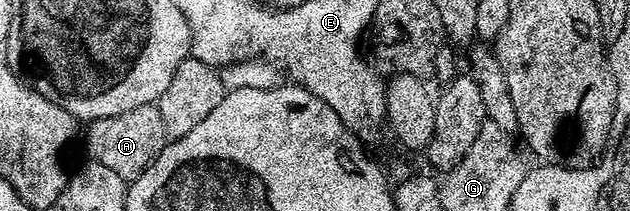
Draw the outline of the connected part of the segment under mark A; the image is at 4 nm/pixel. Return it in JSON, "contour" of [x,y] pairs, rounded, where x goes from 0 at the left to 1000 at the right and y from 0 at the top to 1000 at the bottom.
{"contour":[[[249,493],[210,507],[210,526],[197,526],[197,545],[160,555],[141,578],[135,611],[141,758],[165,773],[202,867],[216,853],[267,678],[260,564],[254,564]]]}

